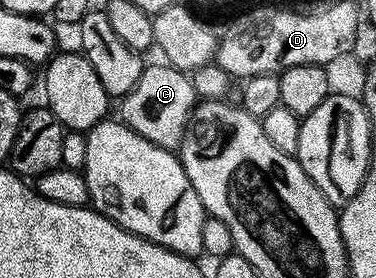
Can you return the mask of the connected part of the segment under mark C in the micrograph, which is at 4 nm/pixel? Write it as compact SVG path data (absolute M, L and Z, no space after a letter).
M164 62L144 66L137 87L122 98L118 116L124 125L128 125L137 135L149 139L149 143L162 149L178 150L191 123L191 114L195 111L197 98L193 91L190 76L184 71L173 68Z

